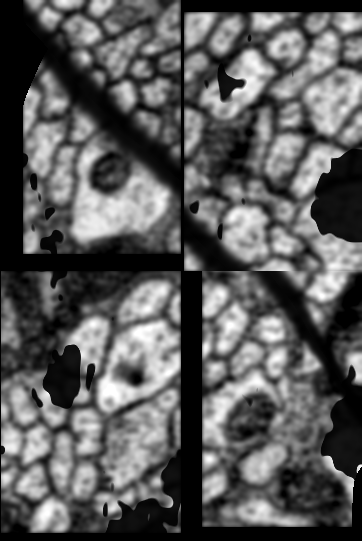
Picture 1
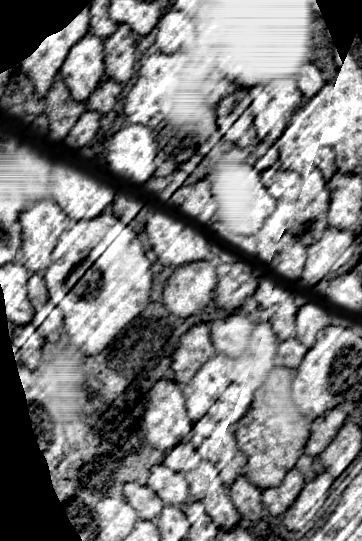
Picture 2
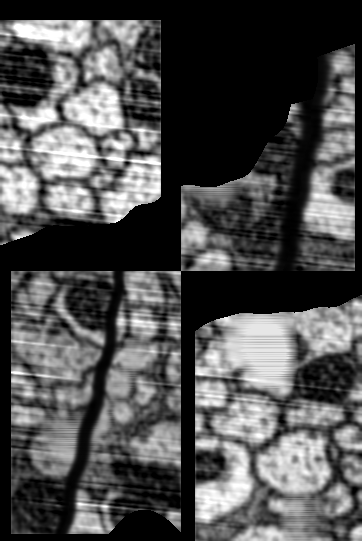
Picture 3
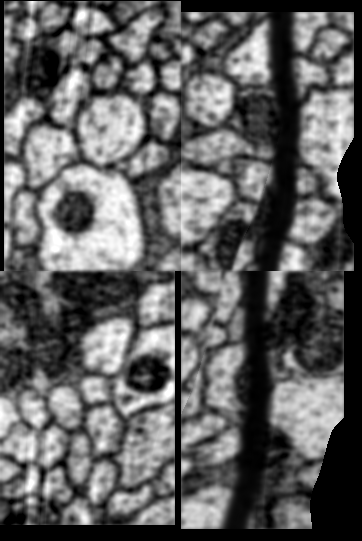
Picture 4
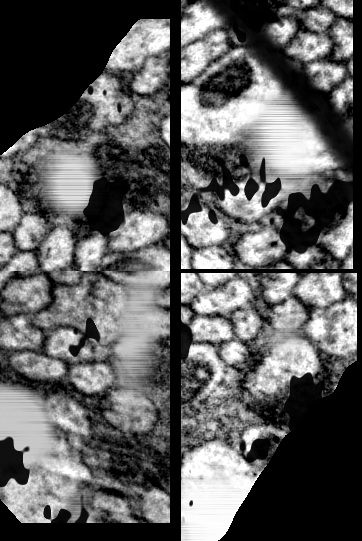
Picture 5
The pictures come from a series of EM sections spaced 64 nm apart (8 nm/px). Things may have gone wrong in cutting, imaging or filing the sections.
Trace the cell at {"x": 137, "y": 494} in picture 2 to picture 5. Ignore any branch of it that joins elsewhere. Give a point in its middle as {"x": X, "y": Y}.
{"x": 32, "y": 229}

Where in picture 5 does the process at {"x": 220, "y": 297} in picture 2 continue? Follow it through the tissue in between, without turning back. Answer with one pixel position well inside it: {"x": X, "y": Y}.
{"x": 259, "y": 249}

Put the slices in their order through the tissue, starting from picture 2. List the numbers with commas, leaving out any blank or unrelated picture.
2, 1, 4, 3, 5

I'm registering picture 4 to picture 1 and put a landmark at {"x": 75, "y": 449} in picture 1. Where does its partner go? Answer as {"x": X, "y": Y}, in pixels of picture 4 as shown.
{"x": 91, "y": 456}

